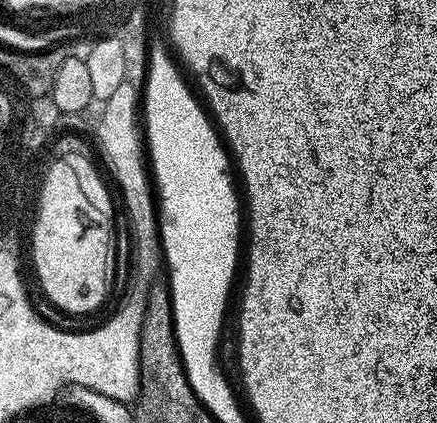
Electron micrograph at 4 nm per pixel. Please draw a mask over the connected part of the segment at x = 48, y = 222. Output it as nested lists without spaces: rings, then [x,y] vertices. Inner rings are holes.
[[[65,155],[56,156],[46,168],[50,171],[50,177],[47,177],[46,190],[43,193],[42,217],[38,222],[35,242],[39,272],[42,281],[45,281],[46,289],[49,289],[45,300],[66,313],[90,313],[105,303],[106,292],[110,289],[110,252],[114,249],[114,205],[110,202],[108,185],[105,180],[96,181],[96,207],[88,201],[88,197],[84,199],[82,187],[76,179],[78,175]]]

